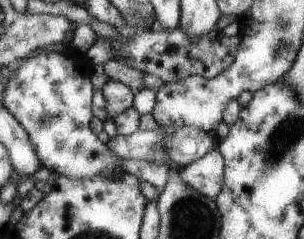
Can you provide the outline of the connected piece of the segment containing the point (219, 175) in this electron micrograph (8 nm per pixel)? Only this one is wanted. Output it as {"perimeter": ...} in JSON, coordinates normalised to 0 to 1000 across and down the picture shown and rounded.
{"perimeter":[[[684,628],[671,653],[592,699],[605,762],[668,820],[707,833],[734,791],[734,711],[743,703],[734,653],[717,628]]]}

